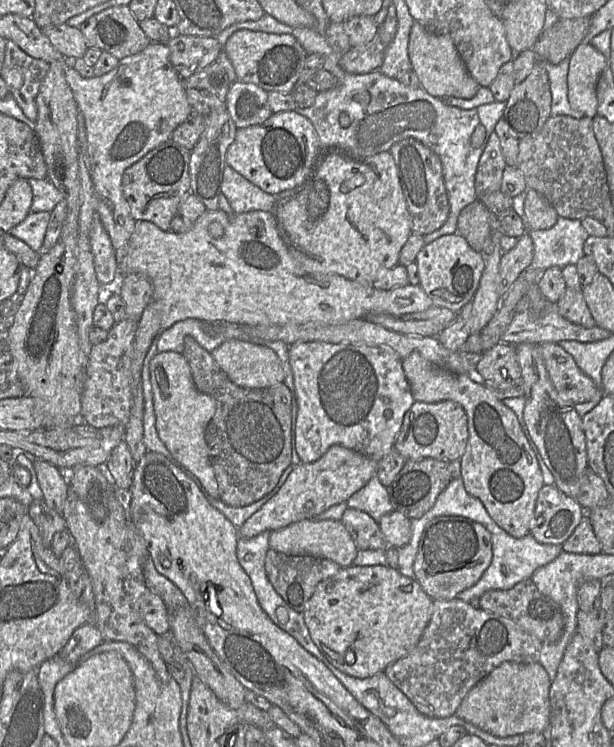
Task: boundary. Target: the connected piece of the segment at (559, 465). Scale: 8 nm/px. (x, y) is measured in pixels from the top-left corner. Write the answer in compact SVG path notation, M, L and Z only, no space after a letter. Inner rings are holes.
M536 344L516 346L521 379L525 387L524 423L544 463L554 477L554 485L565 495L576 498L588 468L586 438L582 416L574 405L563 400L555 389Z

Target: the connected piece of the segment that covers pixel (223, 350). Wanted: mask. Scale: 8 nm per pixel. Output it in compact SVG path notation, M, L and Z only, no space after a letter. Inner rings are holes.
M230 339L211 354L237 386L264 389L284 382L285 373L280 358L266 346Z

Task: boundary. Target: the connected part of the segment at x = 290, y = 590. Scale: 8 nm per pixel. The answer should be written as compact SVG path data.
M271 548L266 553L265 570L275 591L294 610L303 613L317 585L335 575L342 567L324 557L286 555Z

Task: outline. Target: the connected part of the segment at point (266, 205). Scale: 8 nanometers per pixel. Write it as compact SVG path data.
M228 165L224 169L221 191L236 214L272 211L276 200L276 196L264 192Z

